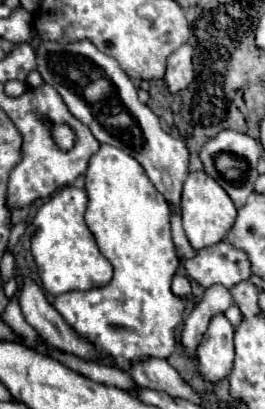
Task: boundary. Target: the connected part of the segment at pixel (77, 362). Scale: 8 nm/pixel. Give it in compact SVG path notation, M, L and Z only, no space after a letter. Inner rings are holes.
M52 347L48 351L52 357L56 357L60 363L64 363L66 367L70 367L72 371L96 381L96 383L104 383L104 385L114 385L118 389L124 391L138 391L140 387L132 381L132 377L128 377L128 373L116 369L116 367L106 367L106 365L98 365L94 361L84 361L80 357L76 357L74 353L66 353L60 351L56 347Z

